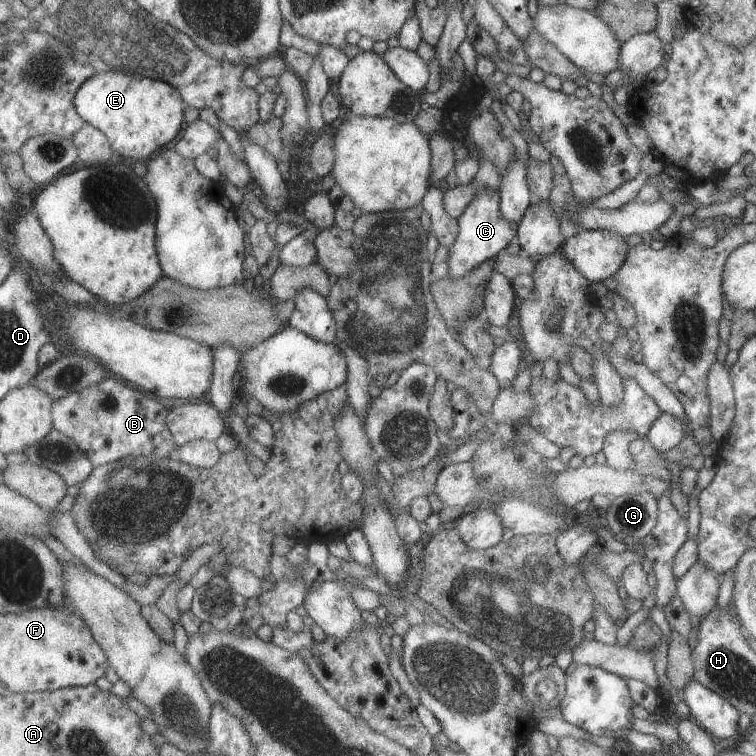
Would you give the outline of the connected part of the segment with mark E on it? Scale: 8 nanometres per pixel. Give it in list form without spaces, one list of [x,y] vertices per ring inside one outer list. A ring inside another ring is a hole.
[[[111,71],[97,73],[89,79],[79,89],[75,104],[87,123],[109,137],[115,152],[144,162],[171,147],[181,136],[185,108],[188,106],[182,92],[168,82]]]

